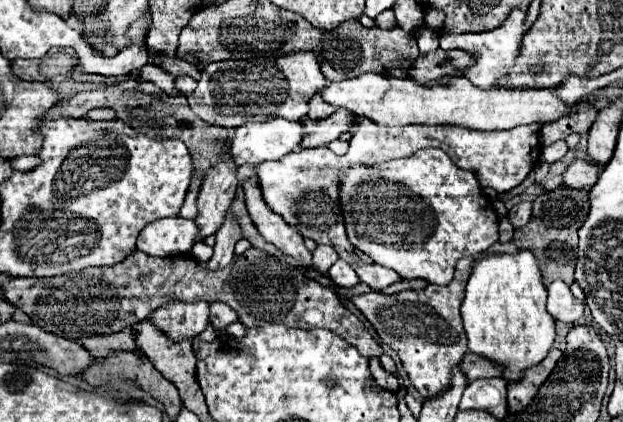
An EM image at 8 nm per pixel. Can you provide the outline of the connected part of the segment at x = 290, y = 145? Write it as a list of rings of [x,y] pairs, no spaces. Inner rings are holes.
[[[268,119],[268,121],[248,121],[240,127],[236,127],[232,137],[232,153],[234,161],[238,165],[258,161],[278,161],[284,155],[292,151],[300,151],[300,143],[304,139],[304,125],[300,121],[288,121],[288,119]]]

